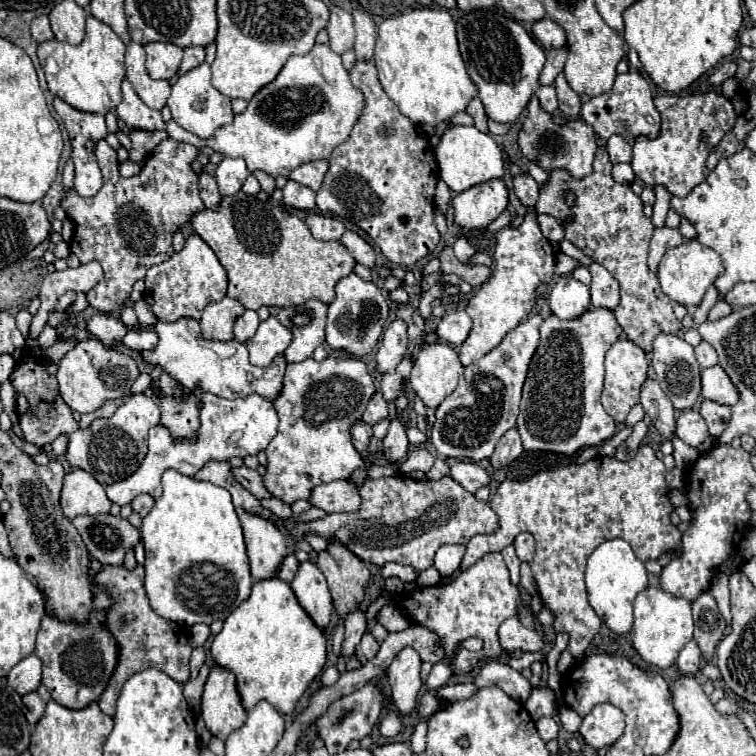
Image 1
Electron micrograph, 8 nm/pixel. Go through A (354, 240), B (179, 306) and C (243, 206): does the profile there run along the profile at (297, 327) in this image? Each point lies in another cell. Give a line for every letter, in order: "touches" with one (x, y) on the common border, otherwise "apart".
A: apart
B: apart
C: touches (303, 303)

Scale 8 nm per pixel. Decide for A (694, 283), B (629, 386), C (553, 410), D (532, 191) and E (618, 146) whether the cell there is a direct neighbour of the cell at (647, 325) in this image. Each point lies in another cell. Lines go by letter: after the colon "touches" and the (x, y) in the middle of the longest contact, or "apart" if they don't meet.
A: touches (662, 290)
B: touches (635, 344)
C: touches (618, 323)
D: touches (538, 197)
E: touches (608, 154)

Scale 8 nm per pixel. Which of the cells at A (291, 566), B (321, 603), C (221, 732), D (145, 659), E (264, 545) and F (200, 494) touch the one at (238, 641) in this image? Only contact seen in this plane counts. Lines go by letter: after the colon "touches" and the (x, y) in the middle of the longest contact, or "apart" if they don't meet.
A: touches (282, 579)
B: touches (304, 609)
C: touches (236, 685)
D: apart
E: touches (264, 578)
F: touches (240, 602)

